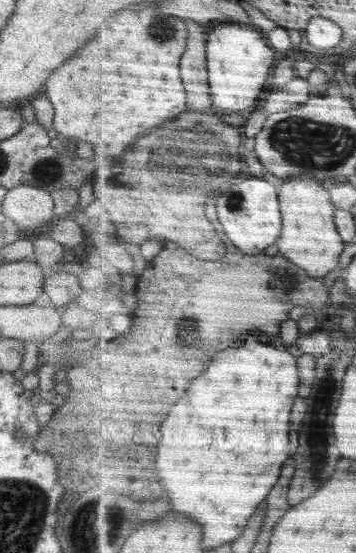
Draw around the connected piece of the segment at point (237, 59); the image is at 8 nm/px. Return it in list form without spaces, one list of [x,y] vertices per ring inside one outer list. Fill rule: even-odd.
[[[229,22],[223,27],[217,26],[209,35],[209,83],[211,95],[217,109],[229,112],[254,111],[267,93],[267,82],[281,55],[270,45],[267,34],[253,29],[252,24]]]

